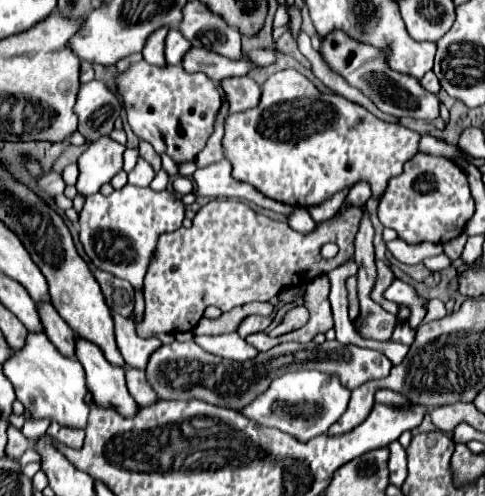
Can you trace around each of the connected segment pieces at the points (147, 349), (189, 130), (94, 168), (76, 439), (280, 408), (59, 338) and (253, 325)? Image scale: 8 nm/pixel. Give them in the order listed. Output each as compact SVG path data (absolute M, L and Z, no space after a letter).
M115 316L115 338L127 366L139 370L147 366L149 356L161 346L159 338L139 338L133 322L123 316Z
M145 60L133 62L125 72L117 74L117 94L125 106L127 122L139 140L149 142L157 154L171 156L177 164L193 162L213 134L213 122L221 106L221 92L203 72L187 74L183 66L153 66Z
M99 138L79 156L79 180L75 184L77 194L91 196L123 168L125 146L111 138Z
M51 422L47 434L57 442L63 442L65 446L73 446L73 448L83 446L83 438L85 438L85 430L71 430L71 428L59 426L57 422Z
M303 370L303 372L287 372L281 378L275 378L265 392L261 392L251 404L243 406L241 412L255 420L261 426L279 428L281 432L287 432L295 436L301 442L307 442L319 434L325 434L337 418L345 412L349 402L349 390L341 386L337 378L331 378L329 374L315 372L315 370Z
M37 304L41 318L43 318L43 326L45 326L45 334L47 338L53 342L53 346L67 358L75 356L75 334L73 330L63 322L63 318L59 318L57 310L51 304Z
M247 316L241 320L241 324L237 326L237 334L241 338L245 338L247 334L253 334L253 332L263 332L269 324L271 324L273 316L271 318L263 318L263 316Z

